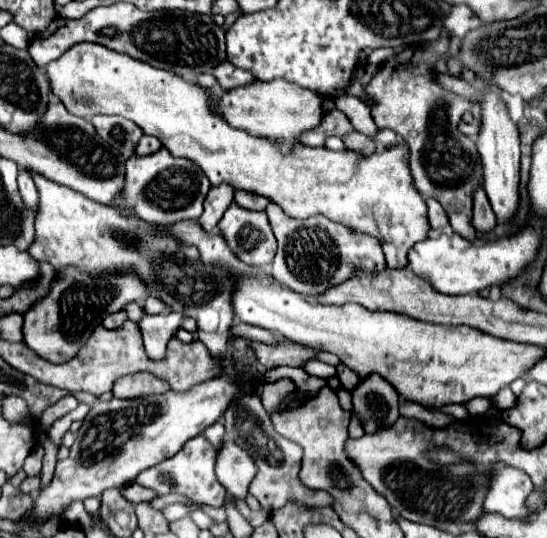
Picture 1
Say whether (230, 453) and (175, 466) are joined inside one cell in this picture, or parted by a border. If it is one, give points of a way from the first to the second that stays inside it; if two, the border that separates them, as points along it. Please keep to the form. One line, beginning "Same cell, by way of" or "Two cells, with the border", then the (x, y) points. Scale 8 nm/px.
Two cells, with the border (217, 453), (215, 474), (218, 478), (218, 481), (226, 488), (227, 496)

